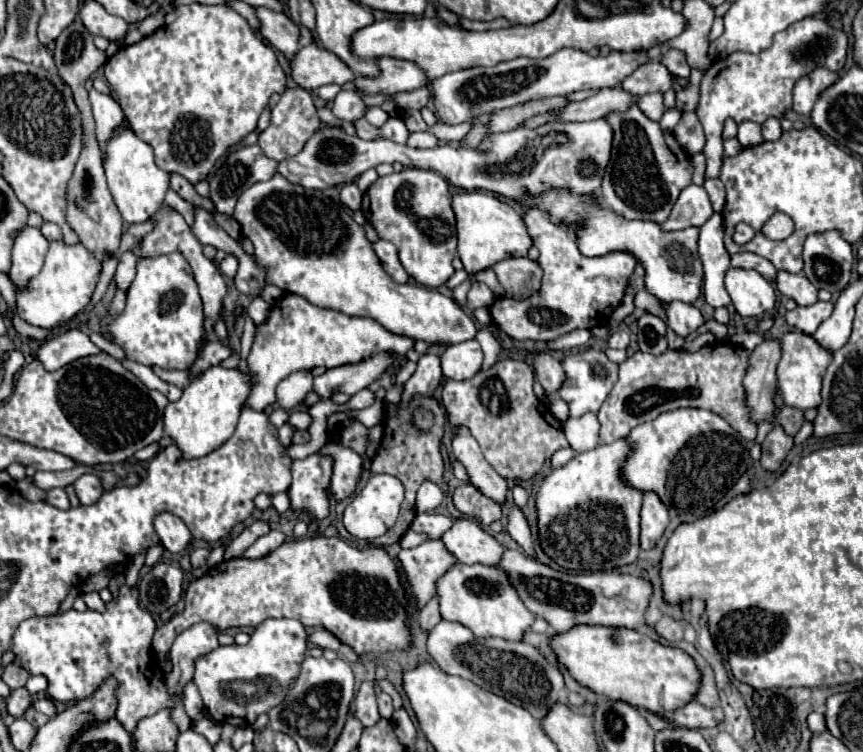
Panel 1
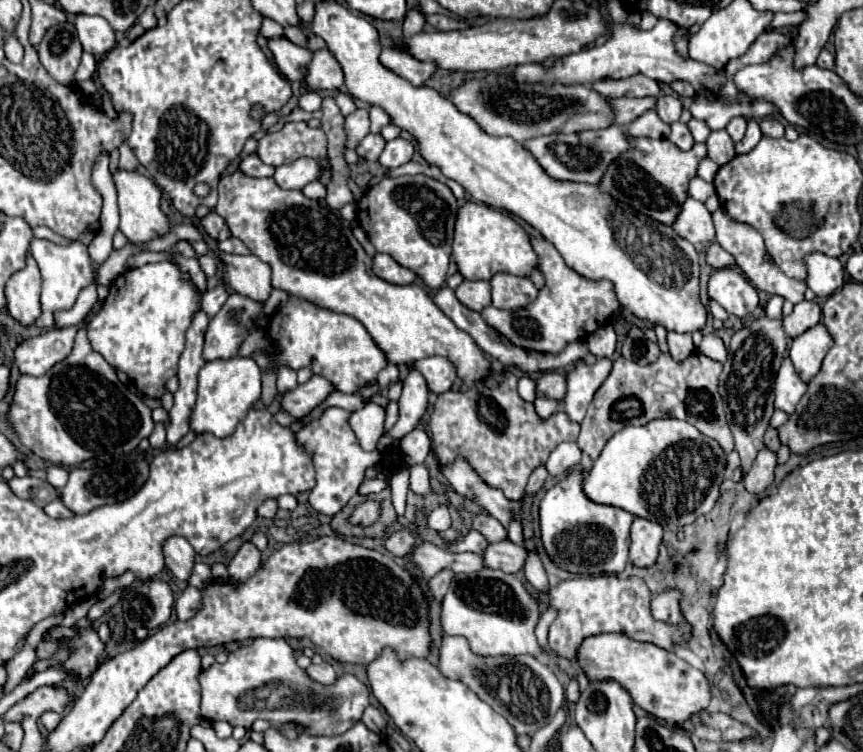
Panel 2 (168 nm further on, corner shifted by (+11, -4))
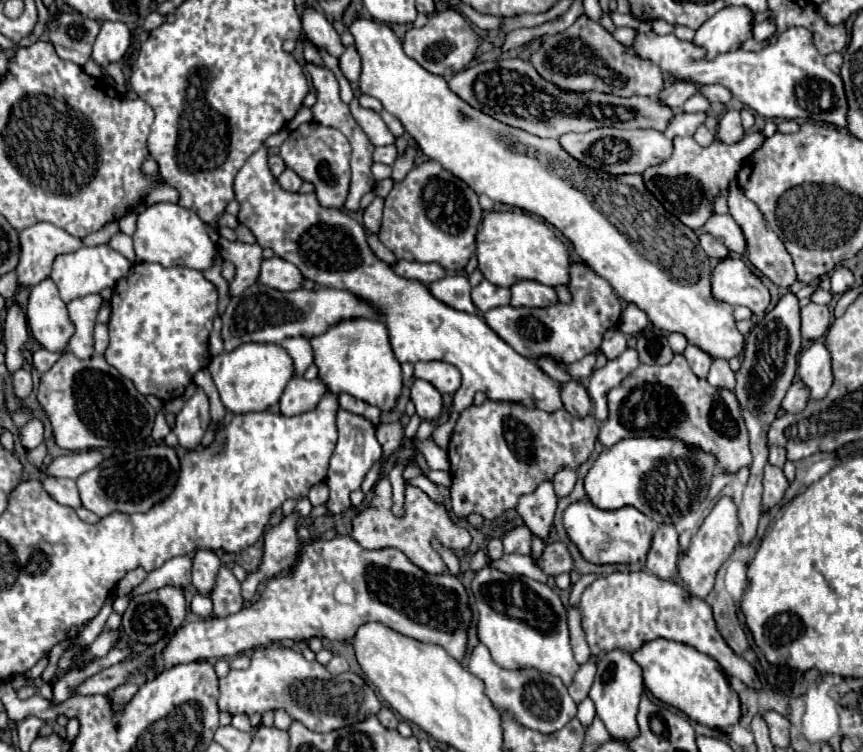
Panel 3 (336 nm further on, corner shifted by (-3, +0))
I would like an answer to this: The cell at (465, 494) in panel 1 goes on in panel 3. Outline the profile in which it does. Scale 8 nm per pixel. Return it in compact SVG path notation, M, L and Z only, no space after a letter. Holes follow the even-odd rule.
M520 525L504 533L502 543L504 543L504 553L522 553L530 555L530 529Z

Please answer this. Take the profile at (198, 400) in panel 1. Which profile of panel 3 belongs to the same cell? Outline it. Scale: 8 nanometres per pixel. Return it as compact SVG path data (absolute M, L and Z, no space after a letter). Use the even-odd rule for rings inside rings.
M244 343L230 353L220 353L212 357L208 369L218 387L224 409L234 415L256 413L274 407L286 383L294 377L290 355L274 343Z

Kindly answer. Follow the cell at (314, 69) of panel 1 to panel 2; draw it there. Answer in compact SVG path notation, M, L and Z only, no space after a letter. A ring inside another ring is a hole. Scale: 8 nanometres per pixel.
M326 49L314 51L314 57L308 65L306 83L312 89L324 89L324 91L334 91L344 85L342 67L334 59L334 55L330 55L330 51Z

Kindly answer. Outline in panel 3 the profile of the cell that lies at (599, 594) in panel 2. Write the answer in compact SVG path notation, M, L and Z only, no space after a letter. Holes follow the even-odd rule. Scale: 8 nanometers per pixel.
M616 571L606 577L602 575L582 591L578 609L582 615L582 629L592 655L612 649L634 651L636 647L640 647L650 639L664 637L670 641L690 645L700 653L710 655L722 665L726 673L738 677L742 683L750 687L758 687L758 677L754 667L742 657L738 657L716 631L710 605L696 597L688 597L684 587L672 581L664 581L656 575L650 575L648 571L638 571L638 573Z

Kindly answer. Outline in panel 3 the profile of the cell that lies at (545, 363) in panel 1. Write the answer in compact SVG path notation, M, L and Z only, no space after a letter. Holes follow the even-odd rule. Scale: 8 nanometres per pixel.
M568 381L560 385L560 395L562 395L562 403L564 409L576 417L584 417L590 413L590 399L588 399L588 391L580 381Z

